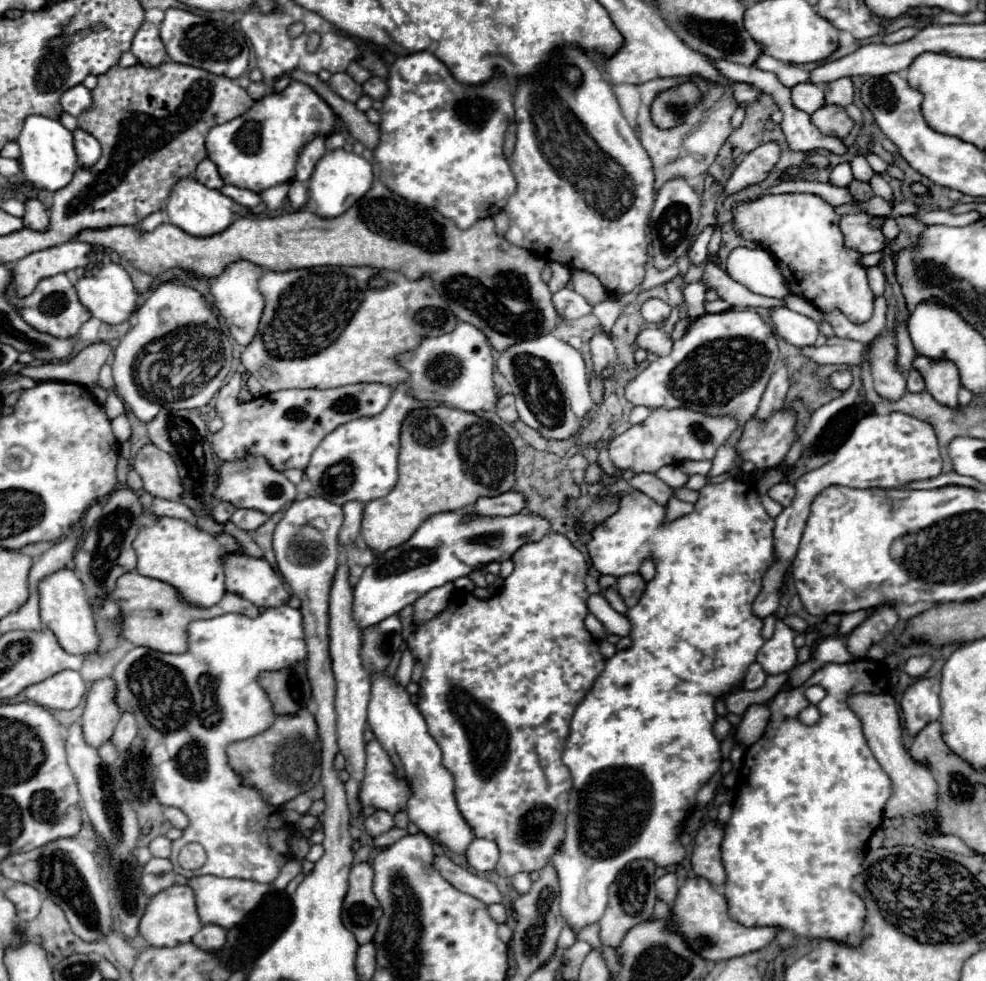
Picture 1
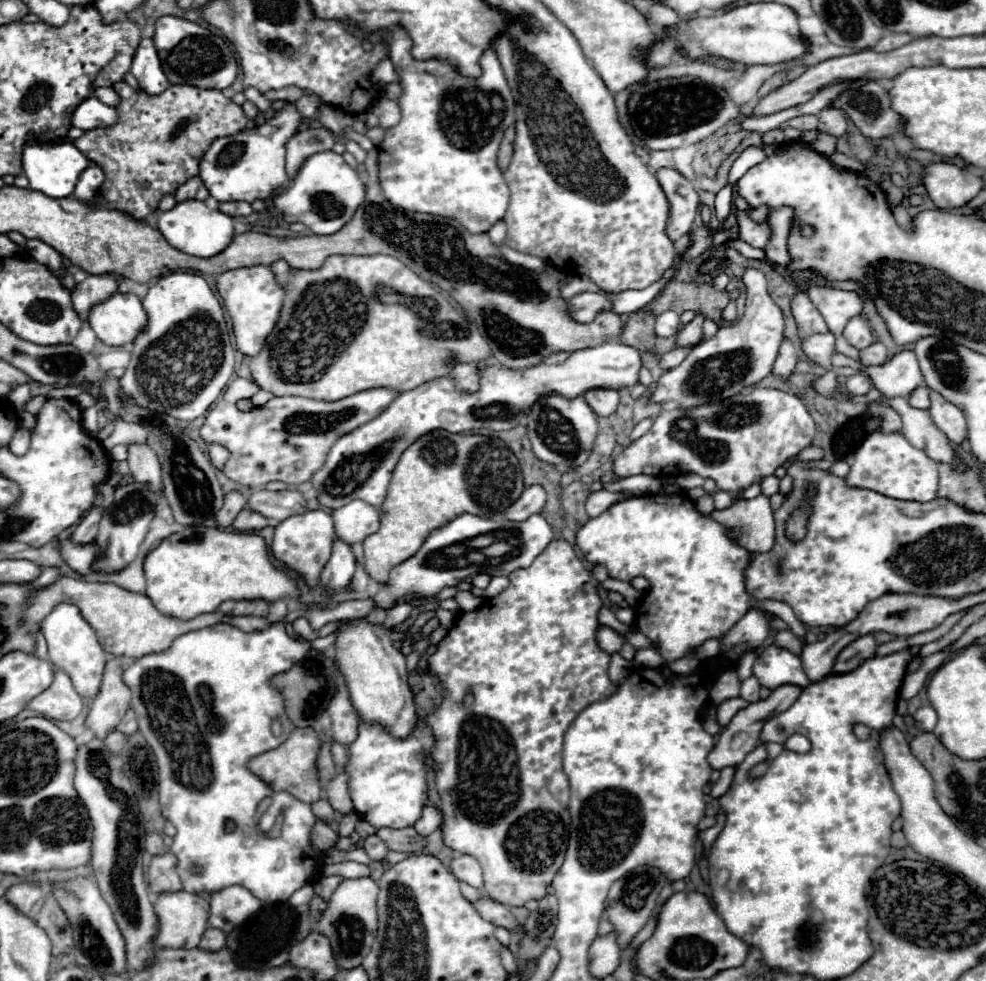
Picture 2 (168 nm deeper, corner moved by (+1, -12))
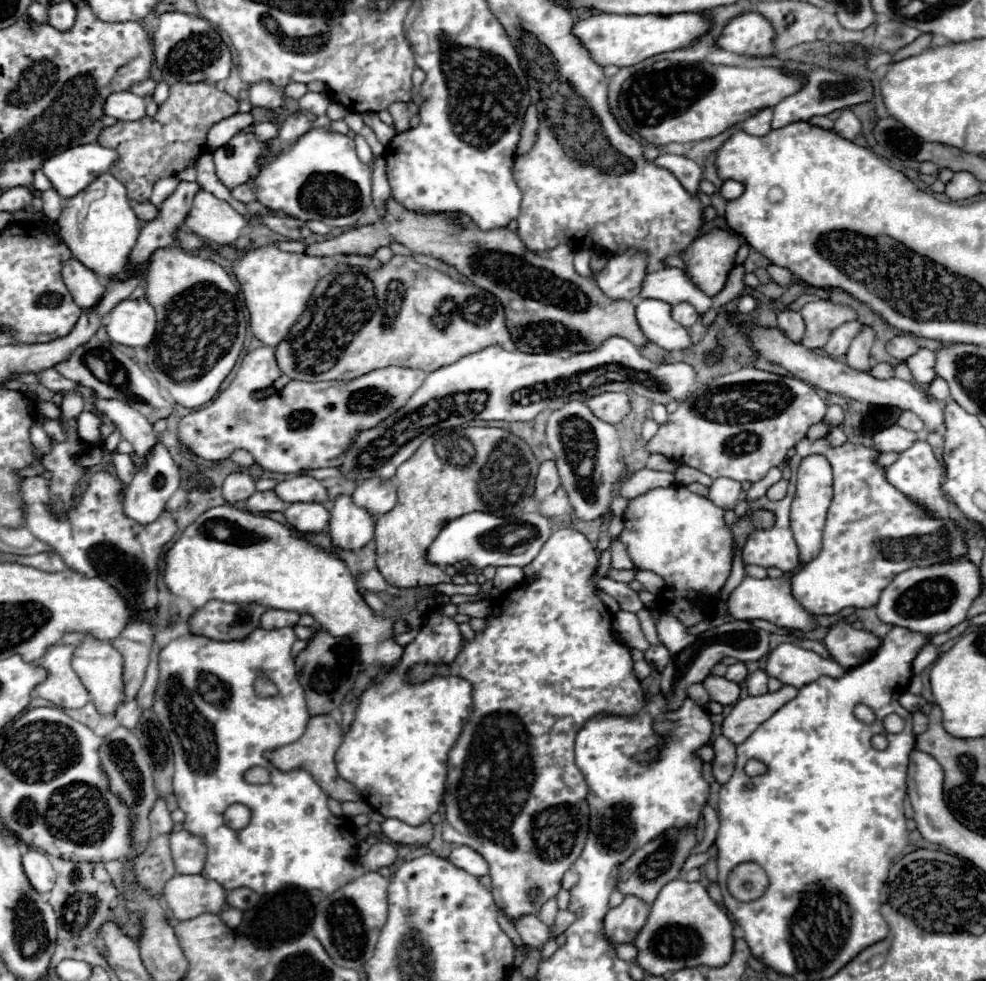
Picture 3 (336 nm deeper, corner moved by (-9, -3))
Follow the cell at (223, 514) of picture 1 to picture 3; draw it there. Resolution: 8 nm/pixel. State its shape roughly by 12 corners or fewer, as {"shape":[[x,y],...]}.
{"shape":[[232,473],[222,485],[230,505],[246,501],[256,491],[248,473]]}

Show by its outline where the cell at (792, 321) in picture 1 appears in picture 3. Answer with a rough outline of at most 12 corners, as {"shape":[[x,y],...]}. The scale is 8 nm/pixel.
{"shape":[[858,321],[840,325],[830,333],[824,351],[830,357],[844,355],[852,337]]}

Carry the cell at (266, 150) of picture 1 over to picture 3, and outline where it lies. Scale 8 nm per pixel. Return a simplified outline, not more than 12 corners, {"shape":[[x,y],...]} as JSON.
{"shape":[[252,131],[236,133],[212,153],[228,189],[256,179],[268,145]]}

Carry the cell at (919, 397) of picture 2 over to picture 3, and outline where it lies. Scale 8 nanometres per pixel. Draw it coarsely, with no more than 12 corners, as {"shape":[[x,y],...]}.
{"shape":[[942,377],[928,385],[928,395],[948,401],[950,391]]}

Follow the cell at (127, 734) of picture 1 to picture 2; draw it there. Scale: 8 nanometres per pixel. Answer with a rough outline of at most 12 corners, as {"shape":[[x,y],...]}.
{"shape":[[132,708],[126,712],[118,730],[126,736],[138,730],[136,714]]}

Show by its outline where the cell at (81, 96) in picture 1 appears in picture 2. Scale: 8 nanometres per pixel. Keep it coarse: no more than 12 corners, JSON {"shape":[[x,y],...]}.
{"shape":[[86,98],[72,116],[82,130],[118,122],[118,112],[98,98]]}

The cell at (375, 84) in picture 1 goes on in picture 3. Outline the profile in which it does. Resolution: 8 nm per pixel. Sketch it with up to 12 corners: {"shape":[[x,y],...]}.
{"shape":[[392,103],[388,107],[394,117],[394,129],[406,131],[410,111],[406,103]]}

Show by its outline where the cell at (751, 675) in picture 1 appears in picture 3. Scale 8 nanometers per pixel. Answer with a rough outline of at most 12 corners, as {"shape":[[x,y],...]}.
{"shape":[[762,669],[750,673],[748,693],[768,693],[768,675]]}

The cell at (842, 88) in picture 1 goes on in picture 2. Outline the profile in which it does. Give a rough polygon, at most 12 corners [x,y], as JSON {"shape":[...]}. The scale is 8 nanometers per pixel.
{"shape":[[824,108],[818,132],[844,136],[848,118],[838,108]]}

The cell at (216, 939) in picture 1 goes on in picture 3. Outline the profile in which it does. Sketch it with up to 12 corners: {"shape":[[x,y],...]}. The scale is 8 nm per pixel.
{"shape":[[226,909],[220,919],[226,927],[238,927],[242,913],[238,909]]}

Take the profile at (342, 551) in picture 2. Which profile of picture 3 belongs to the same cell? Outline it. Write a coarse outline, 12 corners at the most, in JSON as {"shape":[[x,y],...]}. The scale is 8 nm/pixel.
{"shape":[[340,495],[332,507],[334,547],[358,551],[374,517]]}

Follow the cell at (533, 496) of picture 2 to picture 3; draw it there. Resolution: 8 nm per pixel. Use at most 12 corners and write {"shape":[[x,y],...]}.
{"shape":[[544,461],[536,477],[536,499],[546,499],[560,487],[554,461]]}

